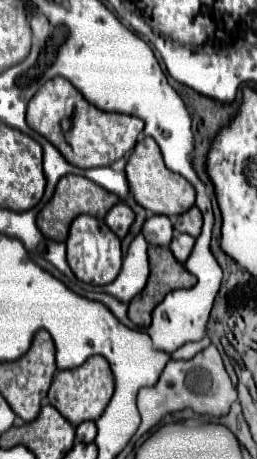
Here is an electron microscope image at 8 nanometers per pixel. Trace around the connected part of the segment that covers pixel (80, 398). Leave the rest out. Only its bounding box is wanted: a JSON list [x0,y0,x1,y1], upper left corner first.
[48,356,114,426]

